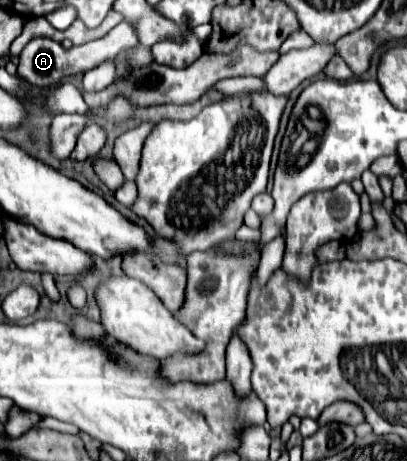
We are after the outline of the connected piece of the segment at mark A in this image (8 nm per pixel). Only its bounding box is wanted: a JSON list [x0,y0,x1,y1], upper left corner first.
[18,22,138,86]

